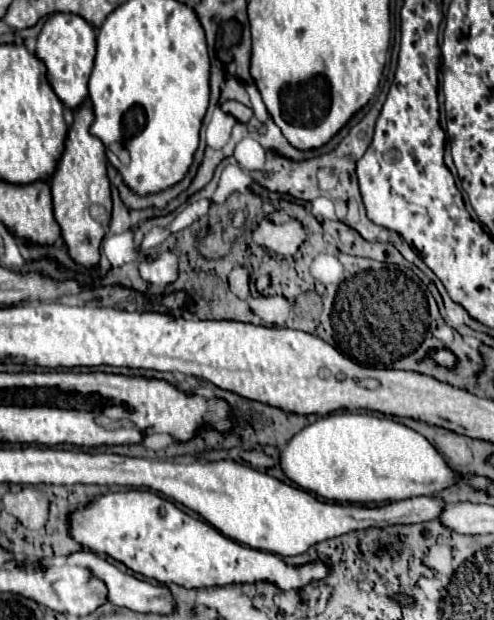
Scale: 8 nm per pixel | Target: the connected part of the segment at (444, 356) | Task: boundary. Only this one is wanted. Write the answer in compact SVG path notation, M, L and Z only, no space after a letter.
M441 348L441 350L435 350L433 352L433 360L441 366L453 366L455 364L455 356L447 350L447 348Z

